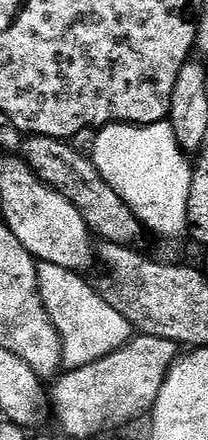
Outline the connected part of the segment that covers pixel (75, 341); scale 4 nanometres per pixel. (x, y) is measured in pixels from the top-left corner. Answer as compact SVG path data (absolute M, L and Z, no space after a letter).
M41 264L37 270L37 285L41 291L41 302L49 315L49 321L55 326L61 339L61 362L66 369L87 366L91 362L111 354L116 348L124 346L135 332L133 325L127 322L127 318L123 318L123 314L119 314L119 310L112 308L99 295L96 287L92 283L88 284L85 279L86 277L82 273L63 270L59 266L50 264Z

